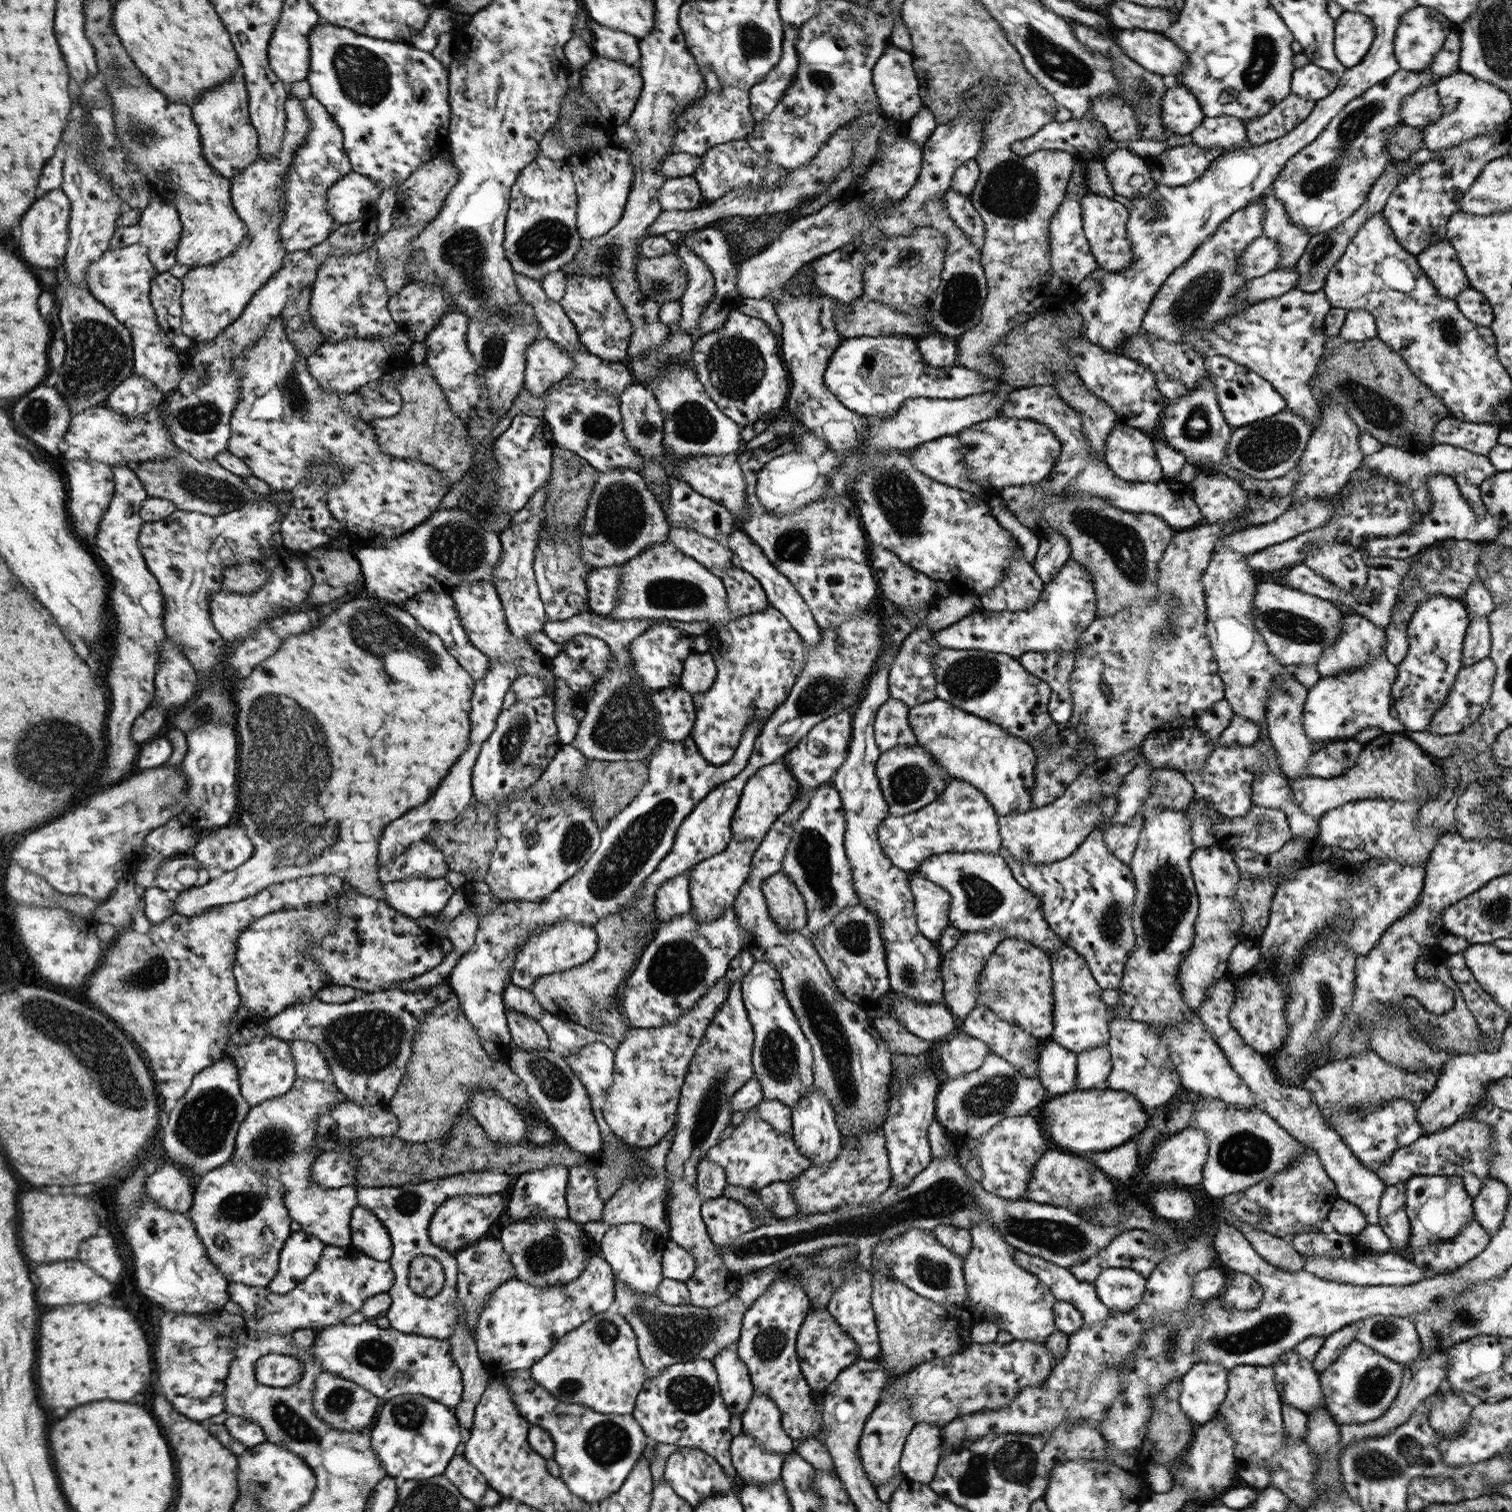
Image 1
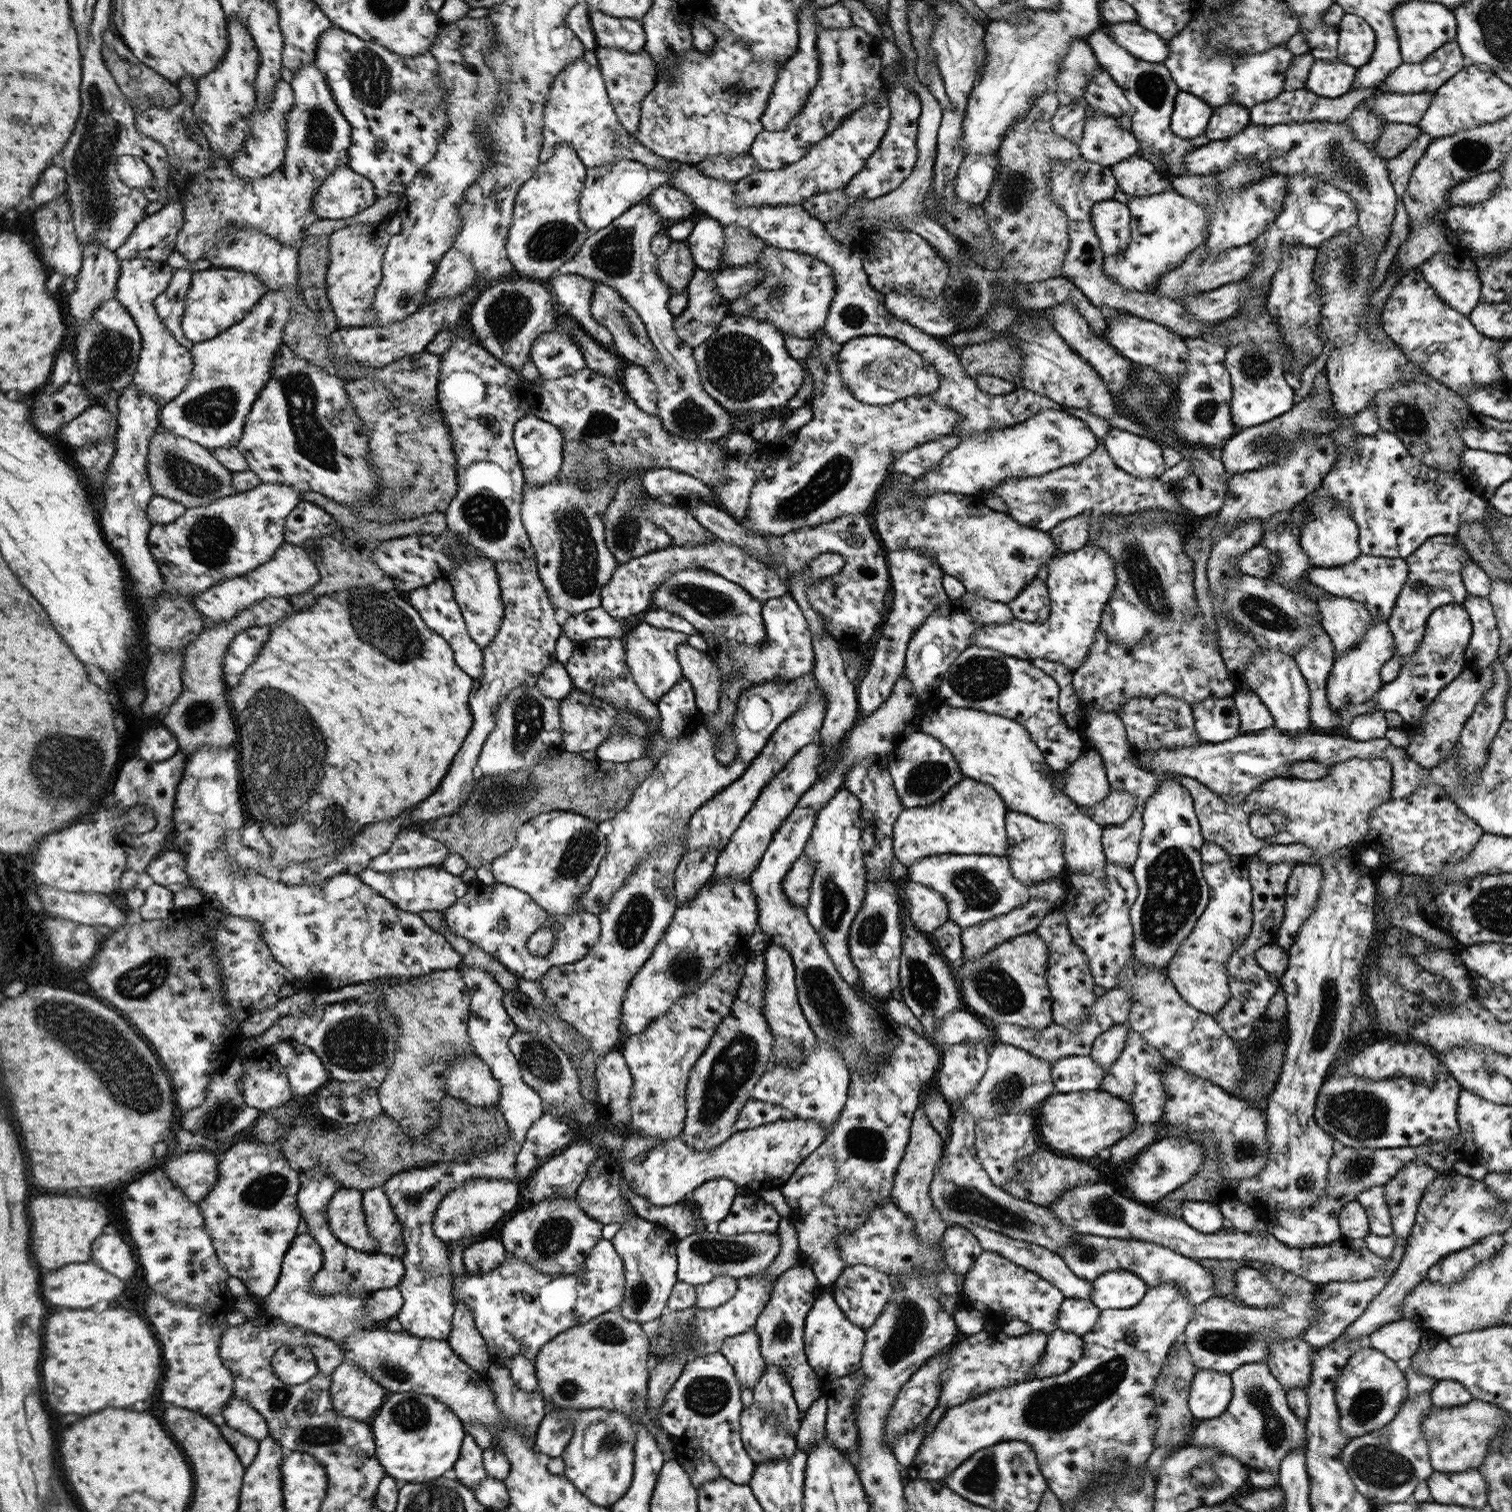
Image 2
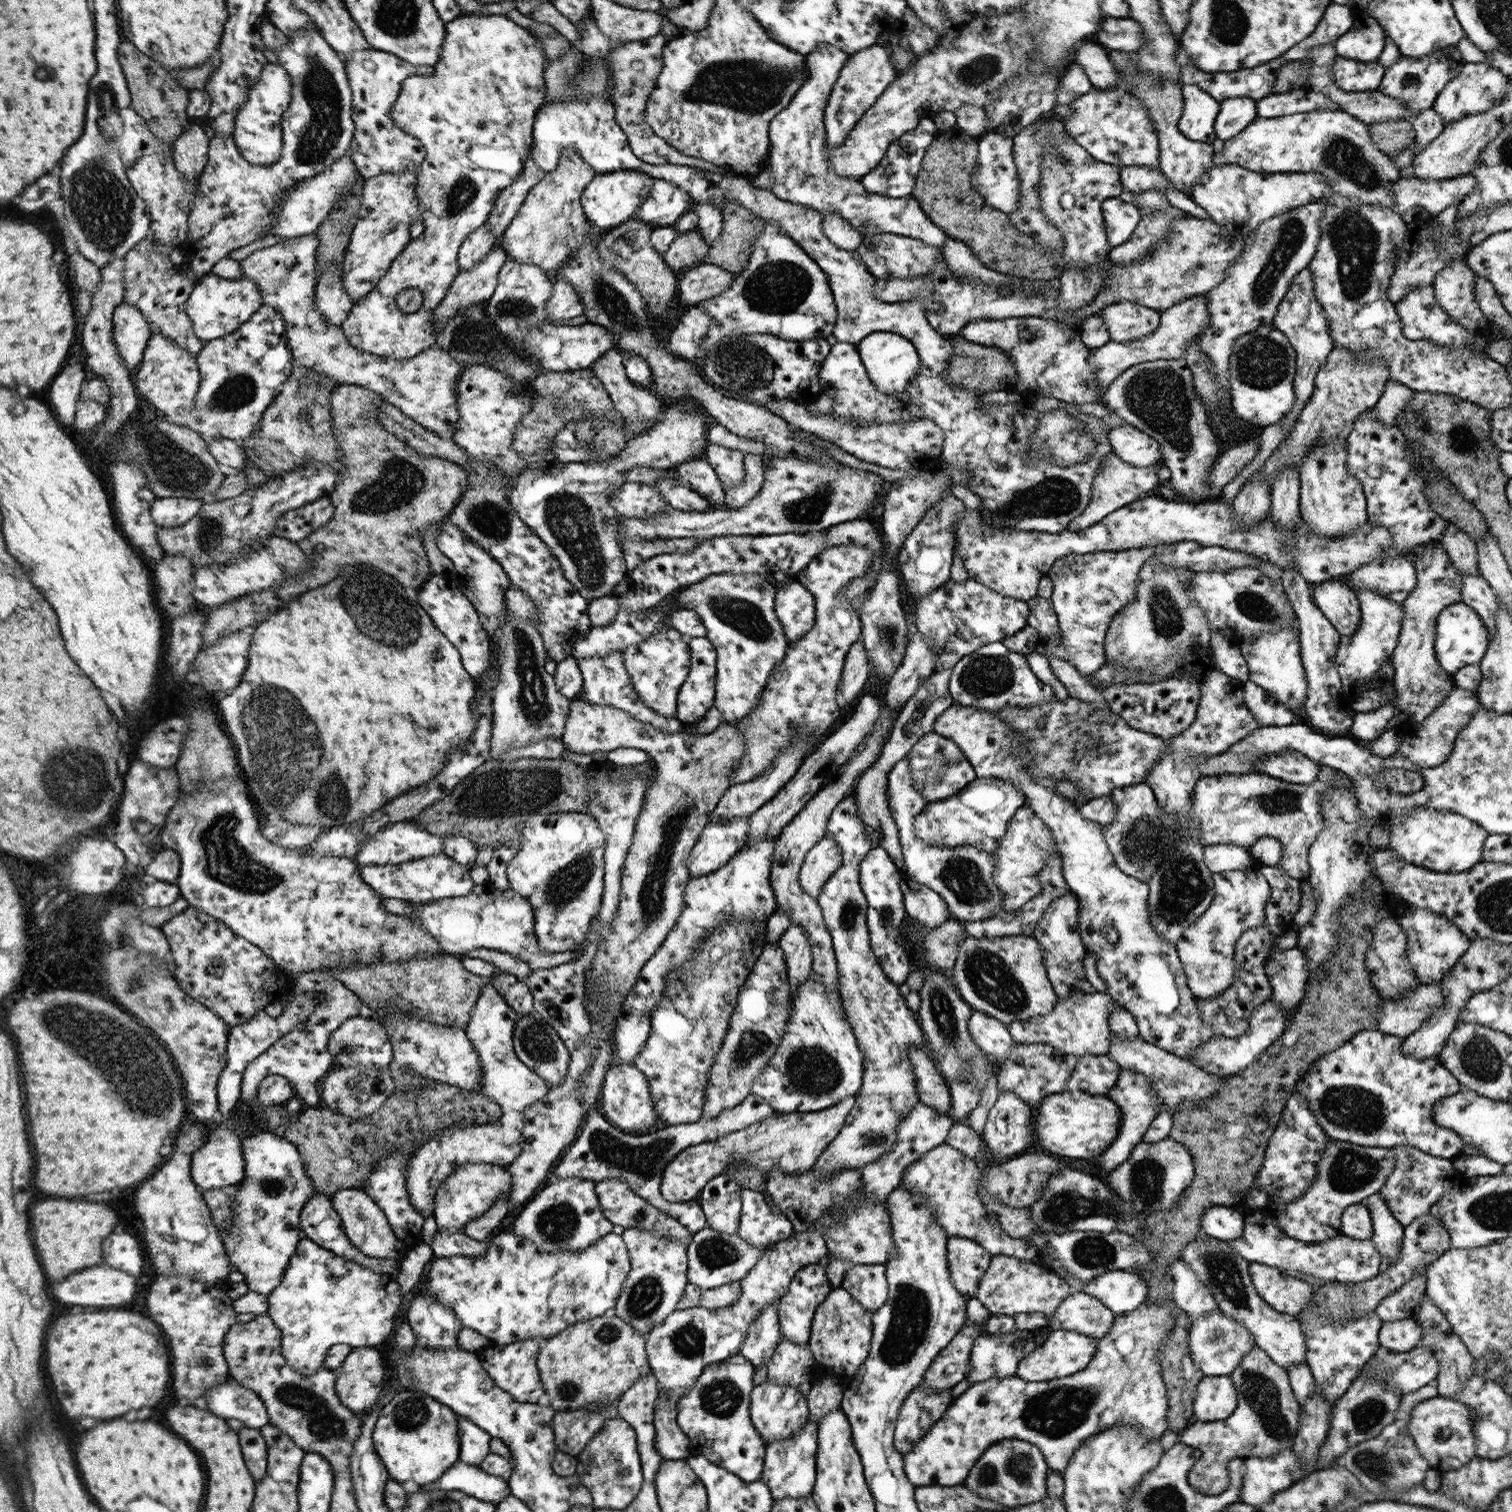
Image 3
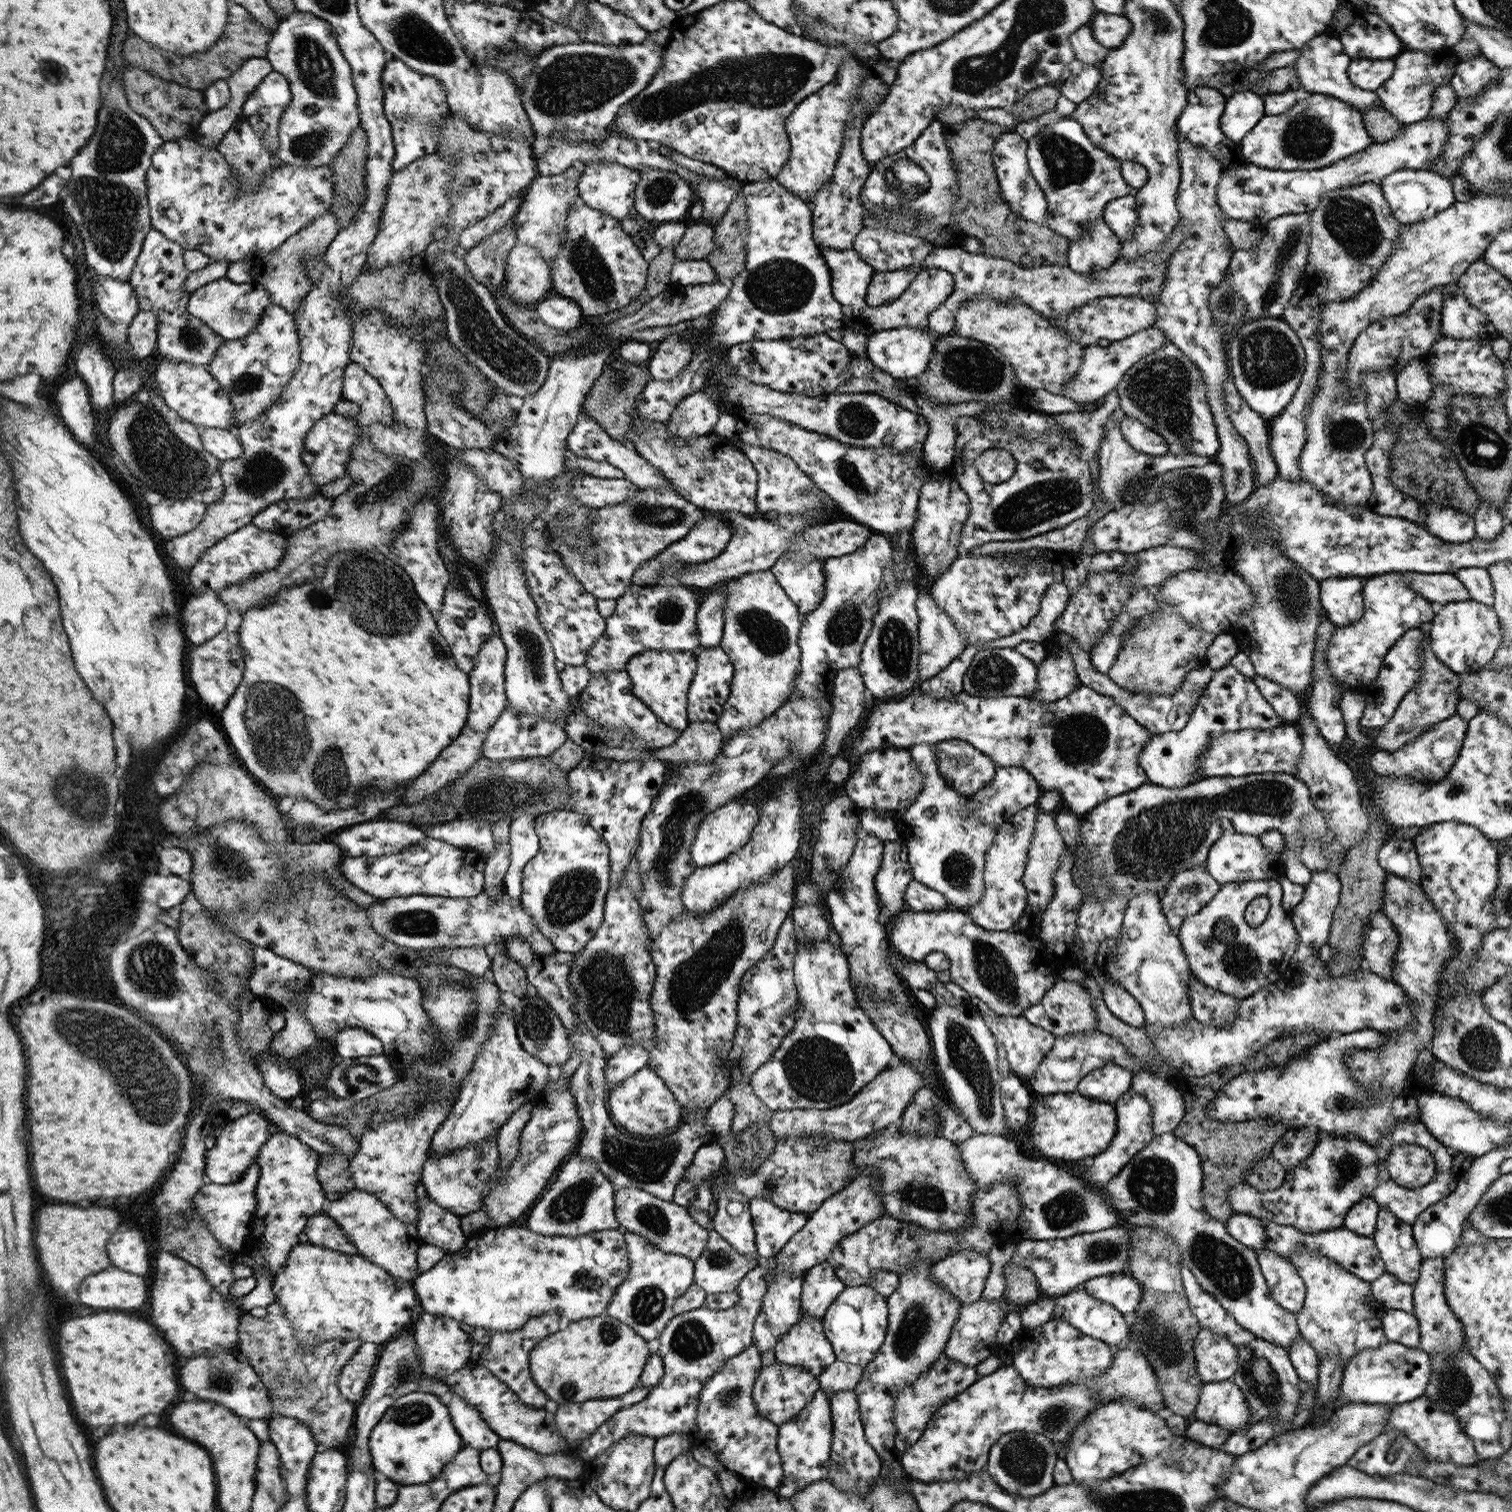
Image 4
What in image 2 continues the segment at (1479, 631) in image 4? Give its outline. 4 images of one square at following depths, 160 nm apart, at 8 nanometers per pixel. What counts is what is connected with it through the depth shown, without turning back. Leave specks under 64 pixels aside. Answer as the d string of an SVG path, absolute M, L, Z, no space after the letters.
M1446 604L1436 608L1436 611L1428 616L1426 632L1418 652L1414 652L1414 656L1410 656L1410 660L1401 666L1398 676L1392 682L1383 684L1376 693L1375 705L1384 712L1398 712L1404 719L1405 727L1416 725L1440 691L1467 668L1465 654L1471 635L1472 622L1461 604Z

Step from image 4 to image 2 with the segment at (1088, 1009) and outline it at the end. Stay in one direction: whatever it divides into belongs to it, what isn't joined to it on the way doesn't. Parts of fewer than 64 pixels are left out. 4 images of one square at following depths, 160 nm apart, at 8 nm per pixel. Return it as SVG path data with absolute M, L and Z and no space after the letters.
M1118 986L1107 989L1106 993L1097 997L1097 1001L1088 1013L1087 1019L1083 1020L1075 1030L1064 1028L1053 1022L1042 1030L1024 1028L1017 1024L997 1024L994 1030L996 1040L1004 1044L1011 1044L1016 1048L1025 1050L1028 1054L1046 1061L1056 1061L1065 1056L1089 1056L1095 1038L1109 1028L1117 1024L1127 1023L1132 1010L1133 998L1130 991Z

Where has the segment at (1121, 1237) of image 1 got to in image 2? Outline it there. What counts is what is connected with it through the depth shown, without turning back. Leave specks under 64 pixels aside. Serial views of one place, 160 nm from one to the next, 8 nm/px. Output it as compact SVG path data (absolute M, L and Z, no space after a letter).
M1078 1234L1075 1242L1065 1246L1064 1252L1060 1255L1076 1276L1090 1282L1096 1280L1102 1273L1120 1268L1135 1272L1136 1276L1139 1276L1149 1287L1162 1283L1180 1285L1193 1305L1205 1303L1215 1296L1212 1275L1209 1270L1200 1265L1198 1260L1181 1255L1155 1242Z

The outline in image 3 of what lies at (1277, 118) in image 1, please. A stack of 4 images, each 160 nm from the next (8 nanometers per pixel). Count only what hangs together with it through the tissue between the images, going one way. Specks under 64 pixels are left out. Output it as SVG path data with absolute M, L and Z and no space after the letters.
M1304 87L1284 94L1272 92L1256 101L1256 107L1258 108L1258 117L1262 119L1314 111L1341 110L1338 104L1332 102L1324 94L1307 90Z

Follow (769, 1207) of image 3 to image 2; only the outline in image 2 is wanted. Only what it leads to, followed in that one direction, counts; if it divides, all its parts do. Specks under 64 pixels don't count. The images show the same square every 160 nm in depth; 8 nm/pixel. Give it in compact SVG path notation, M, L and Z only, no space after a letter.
M736 1196L730 1212L719 1222L717 1231L726 1236L746 1233L776 1233L781 1221L772 1205L753 1196Z

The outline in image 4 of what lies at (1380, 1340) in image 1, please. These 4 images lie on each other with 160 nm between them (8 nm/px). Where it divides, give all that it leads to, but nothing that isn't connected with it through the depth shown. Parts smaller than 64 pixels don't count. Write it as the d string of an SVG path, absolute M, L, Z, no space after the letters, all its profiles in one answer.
M1384 1309L1380 1318L1385 1341L1415 1348L1421 1342L1419 1320L1414 1313L1398 1309Z

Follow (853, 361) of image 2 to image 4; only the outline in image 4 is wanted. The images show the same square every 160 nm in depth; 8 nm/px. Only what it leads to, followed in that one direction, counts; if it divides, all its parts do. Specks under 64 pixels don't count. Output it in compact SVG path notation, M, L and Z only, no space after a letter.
M911 326L876 331L868 336L867 358L876 368L886 372L888 379L907 378L912 382L915 381L915 378L920 379L930 366L934 352L932 339L933 336L930 336L925 330Z

